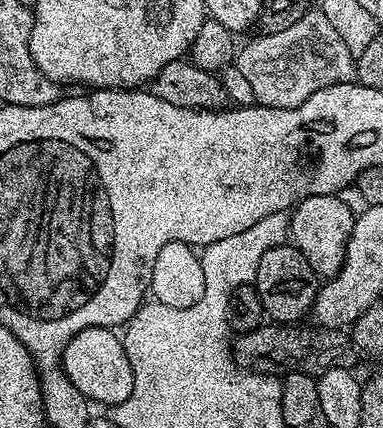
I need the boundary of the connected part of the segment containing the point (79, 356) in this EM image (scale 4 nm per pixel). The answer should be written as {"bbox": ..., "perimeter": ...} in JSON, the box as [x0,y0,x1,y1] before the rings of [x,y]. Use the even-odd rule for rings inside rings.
{"bbox":[62,328,134,406],"perimeter":[[[108,328],[80,330],[80,334],[72,337],[70,344],[62,351],[62,368],[72,386],[76,386],[76,390],[80,390],[80,394],[84,394],[95,405],[113,406],[124,402],[124,398],[132,394],[134,371],[117,331]]]}

